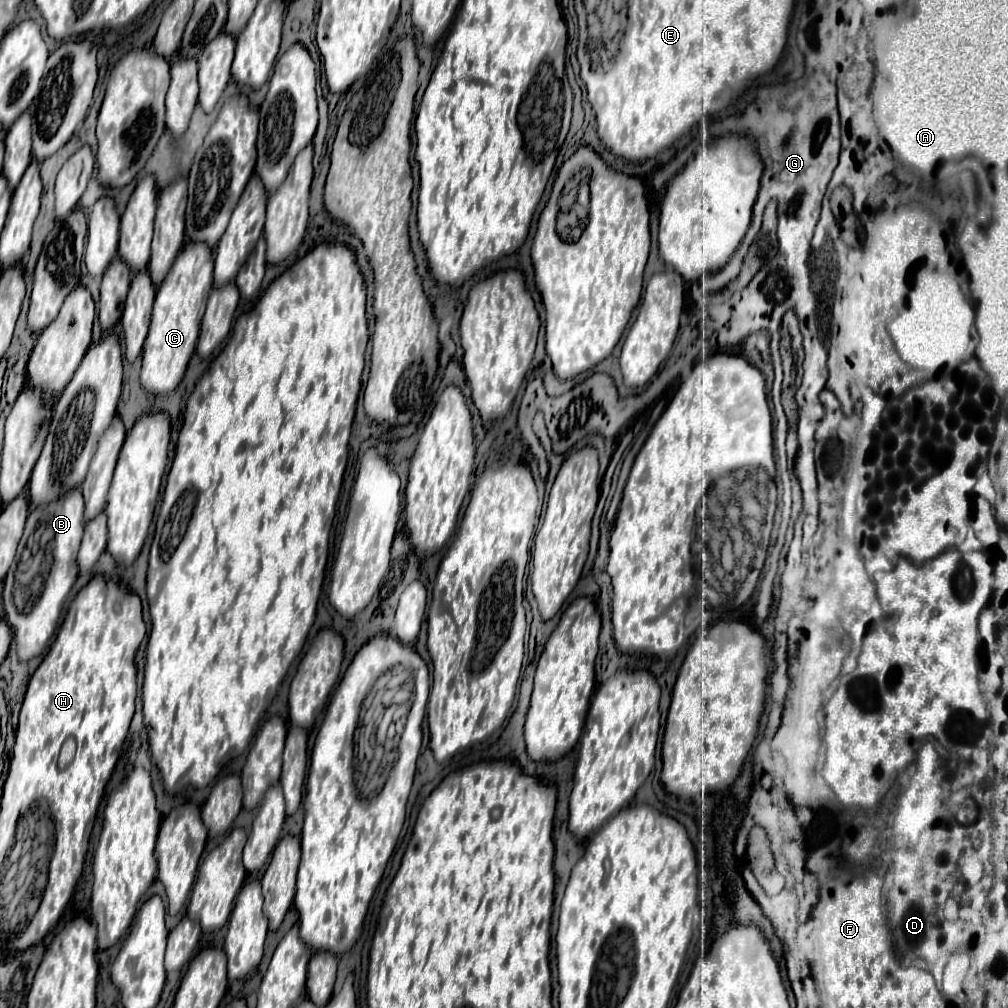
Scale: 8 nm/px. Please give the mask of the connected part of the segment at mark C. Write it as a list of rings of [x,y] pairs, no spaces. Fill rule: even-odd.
[[[207,243],[185,245],[155,295],[151,327],[143,347],[141,367],[141,385],[147,393],[169,395],[183,381],[189,359],[197,345],[201,317],[205,313],[211,287],[213,287],[213,249]]]

